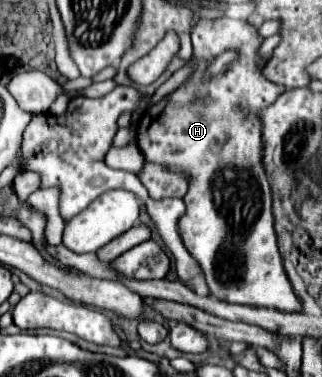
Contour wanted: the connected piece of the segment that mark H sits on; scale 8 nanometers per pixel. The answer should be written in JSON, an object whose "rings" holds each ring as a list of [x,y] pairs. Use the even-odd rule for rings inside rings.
{"rings":[[[229,17],[201,19],[191,25],[191,41],[193,59],[199,61],[197,67],[179,89],[143,112],[143,124],[137,125],[137,147],[149,163],[163,165],[171,173],[183,173],[187,177],[189,189],[183,197],[185,213],[179,217],[179,235],[187,251],[201,265],[211,295],[227,303],[297,313],[301,311],[301,301],[293,293],[291,281],[283,269],[277,235],[273,229],[271,191],[261,161],[263,126],[257,116],[259,110],[272,104],[277,95],[287,88],[263,77],[261,69],[257,67],[257,49],[261,45],[261,37],[257,35],[257,29],[245,21],[235,21]],[[229,49],[237,51],[237,57],[229,69],[219,75],[209,75],[207,69],[213,59]]]}

